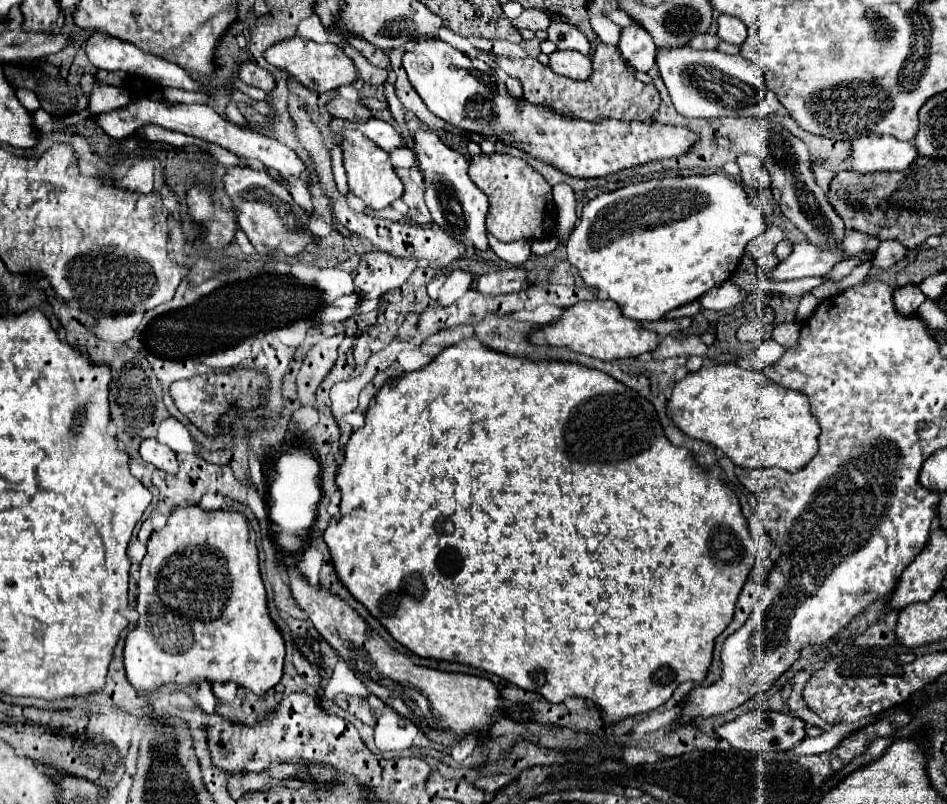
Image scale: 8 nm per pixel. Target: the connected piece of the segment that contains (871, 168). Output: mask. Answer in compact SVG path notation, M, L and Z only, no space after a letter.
M867 135L851 141L851 171L877 173L877 171L903 171L907 169L917 153L915 145L897 141L891 135Z

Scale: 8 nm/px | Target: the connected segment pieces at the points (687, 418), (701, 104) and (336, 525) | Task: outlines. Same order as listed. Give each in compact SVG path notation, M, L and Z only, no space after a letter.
M733 363L725 365L711 365L701 367L699 371L689 373L685 379L675 381L673 393L667 401L667 413L671 421L693 439L701 439L717 449L721 449L735 465L739 467L781 467L785 471L799 471L803 469L811 457L817 453L817 437L819 437L819 423L811 417L809 401L805 395L785 389L783 385L771 381L761 371L743 369Z
M657 47L655 65L665 81L673 105L685 117L765 117L785 113L775 93L765 97L765 79L755 63L741 55L727 55L717 49L701 51L685 47Z
M463 339L457 345L447 347L429 365L425 365L425 367L421 367L417 371L411 371L411 373L403 373L401 377L389 379L381 387L381 391L375 395L375 403L365 413L363 429L355 431L351 435L351 439L347 441L347 445L345 445L345 459L343 459L343 463L337 469L335 483L337 483L337 487L341 491L339 517L331 519L329 527L323 533L323 539L325 539L325 543L327 543L329 551L331 551L331 561L333 561L337 579L353 595L355 601L365 605L365 609L389 631L389 635L397 643L401 643L413 655L423 657L423 659L447 661L447 663L463 663L463 665L477 667L481 671L499 675L501 679L505 679L505 681L509 681L509 683L513 683L513 685L517 685L521 689L537 691L549 703L563 703L567 697L583 697L583 699L591 701L593 705L597 705L603 711L601 719L603 719L605 725L615 725L617 721L621 721L625 717L639 715L639 713L649 713L649 711L661 707L673 695L675 683L703 681L705 679L707 667L709 667L711 657L713 657L715 637L721 635L725 631L725 627L731 623L739 591L741 591L747 575L751 573L751 569L755 565L753 537L751 537L747 519L741 513L739 499L717 477L713 477L711 473L699 469L699 465L695 465L695 461L691 461L691 453L687 453L687 449L675 447L675 445L671 445L667 441L667 437L665 437L665 433L663 433L663 429L659 425L659 419L655 415L655 409L653 409L653 405L647 399L637 395L633 389L627 389L623 383L613 381L613 377L607 377L603 371L587 369L587 367L575 365L575 363L529 361L529 359L511 357L511 355L487 349L477 339Z

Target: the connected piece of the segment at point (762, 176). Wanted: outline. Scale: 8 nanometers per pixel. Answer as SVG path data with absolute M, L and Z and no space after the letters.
M739 155L737 163L741 167L743 185L755 187L755 189L767 189L771 185L769 171L765 169L763 161L757 155Z

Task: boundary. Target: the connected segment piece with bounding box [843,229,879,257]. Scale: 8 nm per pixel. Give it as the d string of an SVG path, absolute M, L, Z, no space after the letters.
M847 229L847 237L843 239L843 245L847 245L847 257L853 257L855 253L861 253L863 249L871 249L871 253L875 253L879 247L879 241L873 237L867 237L859 231Z

